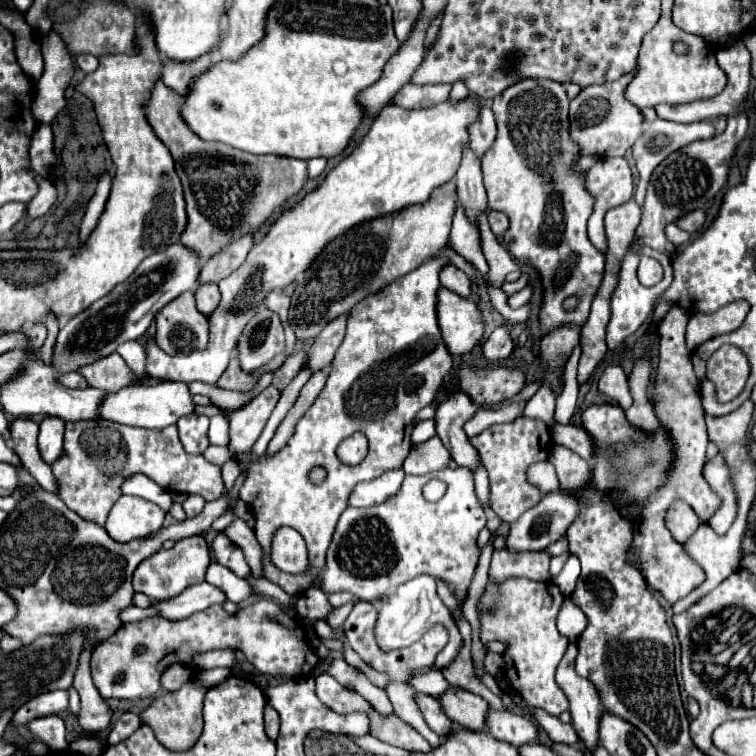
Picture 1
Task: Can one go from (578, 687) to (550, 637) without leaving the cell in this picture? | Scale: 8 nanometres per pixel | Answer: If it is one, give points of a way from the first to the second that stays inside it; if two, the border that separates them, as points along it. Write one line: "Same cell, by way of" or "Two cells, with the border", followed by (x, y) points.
Two cells, with the border (569, 643), (567, 651), (556, 669), (556, 683), (567, 697), (570, 706), (569, 711)

